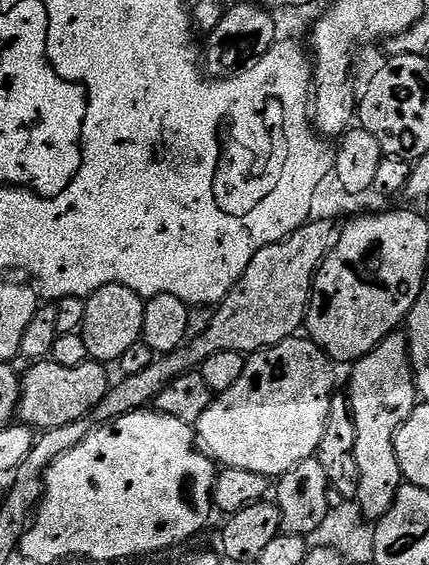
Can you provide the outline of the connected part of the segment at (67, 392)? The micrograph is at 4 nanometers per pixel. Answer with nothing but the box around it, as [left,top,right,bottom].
[17,360,109,432]

